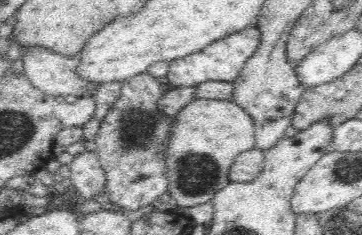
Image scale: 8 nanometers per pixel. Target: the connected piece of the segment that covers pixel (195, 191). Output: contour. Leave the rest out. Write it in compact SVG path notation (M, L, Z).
M195 98L175 116L171 138L165 148L166 172L169 180L168 194L171 202L183 208L197 208L211 203L215 194L230 184L229 169L236 156L255 147L255 127L251 115L233 100Z

